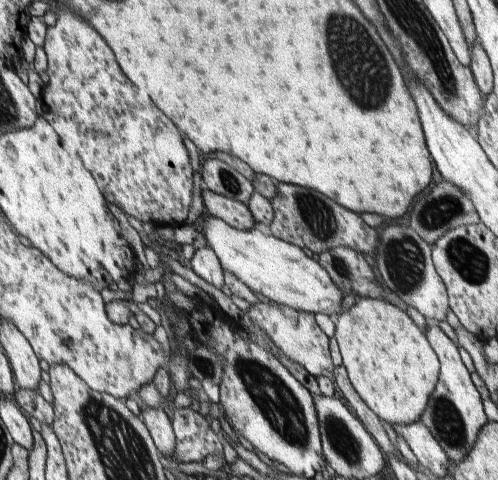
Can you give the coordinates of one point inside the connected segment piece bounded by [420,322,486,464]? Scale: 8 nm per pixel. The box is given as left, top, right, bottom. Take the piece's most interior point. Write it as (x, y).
(454, 414)

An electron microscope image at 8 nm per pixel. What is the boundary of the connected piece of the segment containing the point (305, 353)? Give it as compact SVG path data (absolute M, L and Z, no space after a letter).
M272 301L269 304L259 302L256 306L251 305L246 312L251 319L267 332L275 345L290 360L301 364L313 377L326 376L330 380L335 380L335 370L330 360L330 346L328 346L328 335L316 324L315 315L297 311L296 309L279 305Z

